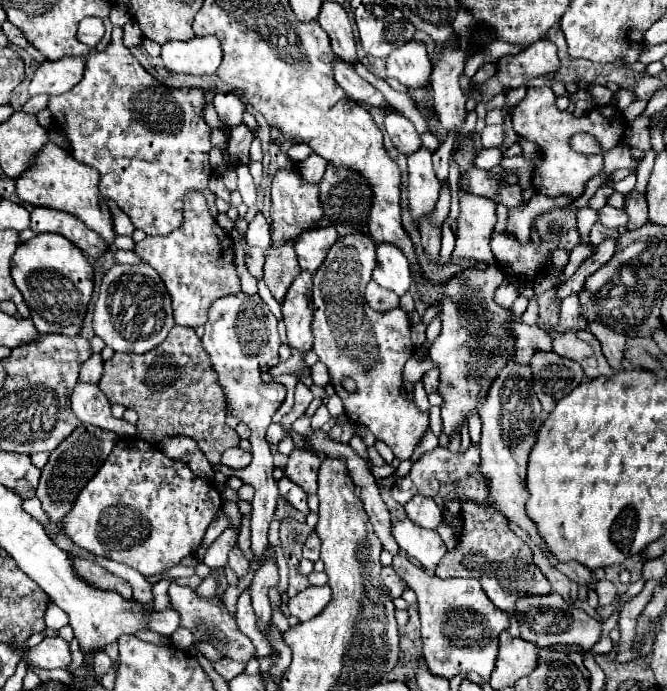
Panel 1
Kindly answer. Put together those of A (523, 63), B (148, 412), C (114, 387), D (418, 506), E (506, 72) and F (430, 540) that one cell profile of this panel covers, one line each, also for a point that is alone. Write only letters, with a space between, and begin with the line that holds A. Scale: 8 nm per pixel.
A E
B C
D
F

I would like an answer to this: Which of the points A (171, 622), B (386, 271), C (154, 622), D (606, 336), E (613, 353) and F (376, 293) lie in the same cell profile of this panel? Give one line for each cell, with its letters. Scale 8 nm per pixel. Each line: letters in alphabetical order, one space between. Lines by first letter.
A C
B
D E
F

